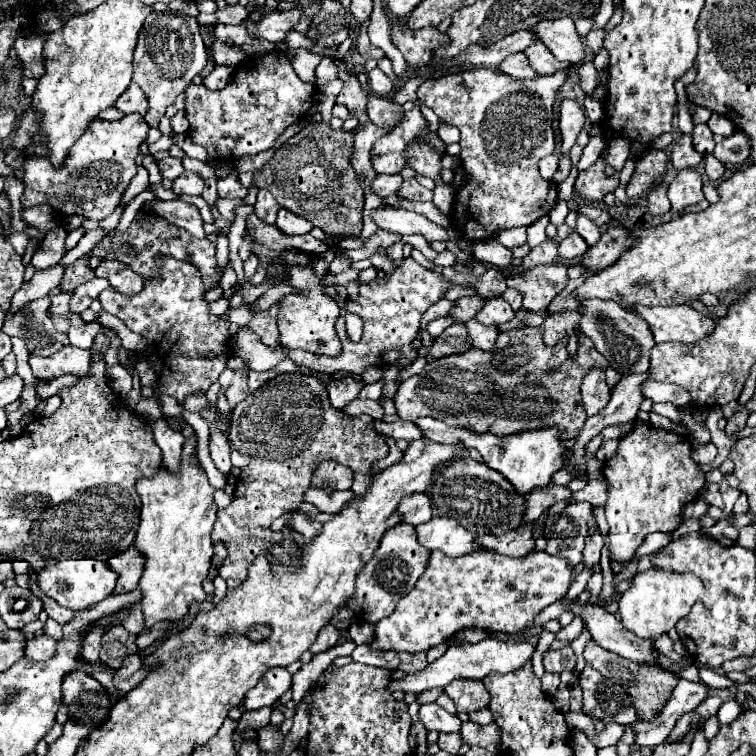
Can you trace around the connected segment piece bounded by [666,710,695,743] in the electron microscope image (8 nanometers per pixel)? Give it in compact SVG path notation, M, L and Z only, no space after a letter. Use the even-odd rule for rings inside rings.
M692 710L691 712L684 714L675 724L674 729L669 734L669 736L666 739L666 742L669 743L676 743L677 739L680 735L685 734L689 727L690 723L693 719L693 716L695 715L695 710Z

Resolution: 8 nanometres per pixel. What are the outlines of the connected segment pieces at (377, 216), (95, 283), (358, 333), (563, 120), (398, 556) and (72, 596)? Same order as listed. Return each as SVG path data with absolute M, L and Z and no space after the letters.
M382 208L374 212L374 222L388 232L396 232L396 234L422 234L428 242L446 242L448 234L444 226L434 224L432 220L428 220L422 214L410 212L410 210L398 210L398 208Z
M92 278L92 280L84 282L80 288L74 290L74 296L70 300L70 312L76 312L76 314L84 312L90 306L90 302L94 298L98 298L98 294L104 288L108 288L108 282L106 280L100 280L100 278Z
M347 313L346 319L346 330L350 339L361 339L363 332L363 320L359 316L353 313Z
M562 100L560 106L560 134L562 134L562 146L560 152L568 154L570 148L576 144L576 138L586 122L584 110L574 100Z
M396 524L390 528L390 532L384 532L380 546L374 554L374 558L360 570L356 576L356 594L350 600L350 608L356 614L358 620L366 620L370 624L376 624L378 620L390 616L402 596L406 596L416 580L422 576L426 562L428 562L430 550L424 548L416 540L416 530L410 524Z
M82 558L82 560L62 560L62 562L54 562L54 564L46 564L38 574L36 574L36 584L40 586L40 590L54 598L60 606L80 612L80 610L88 610L94 604L98 604L100 600L104 600L106 596L112 594L114 586L116 586L116 574L108 568L106 562L100 560L92 560L92 558Z

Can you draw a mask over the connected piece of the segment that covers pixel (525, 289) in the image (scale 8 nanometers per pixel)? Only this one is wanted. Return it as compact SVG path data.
M546 264L526 270L522 274L510 276L508 286L516 288L524 302L522 306L528 310L546 310L558 292L568 284L568 268L564 264Z

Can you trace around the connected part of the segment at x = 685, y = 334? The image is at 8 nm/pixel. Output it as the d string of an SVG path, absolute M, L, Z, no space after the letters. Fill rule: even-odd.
M646 306L634 312L650 324L656 342L698 344L714 332L714 320L692 306Z

